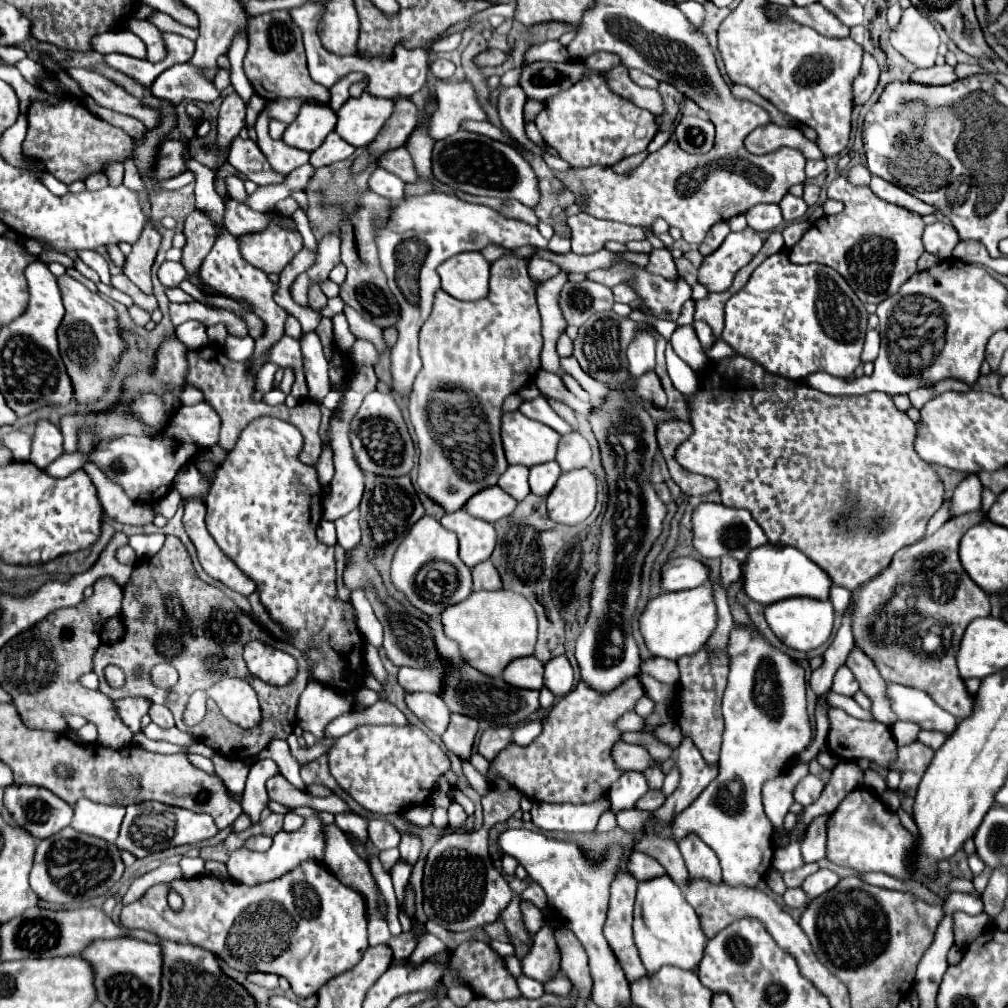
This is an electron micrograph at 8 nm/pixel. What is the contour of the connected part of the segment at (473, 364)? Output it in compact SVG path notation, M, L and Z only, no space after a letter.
M504 254L490 266L490 292L486 298L460 302L450 298L444 290L438 290L432 314L420 330L422 370L416 376L408 406L420 448L418 486L446 512L460 510L470 496L482 488L494 486L508 468L500 442L502 402L532 382L540 370L542 324L536 304L536 288L538 282L528 274L528 258Z

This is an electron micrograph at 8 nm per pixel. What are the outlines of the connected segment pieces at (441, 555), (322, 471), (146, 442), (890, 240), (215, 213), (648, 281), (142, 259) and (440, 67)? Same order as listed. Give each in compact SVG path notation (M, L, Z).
M424 516L420 518L412 530L408 532L408 536L402 540L402 544L398 546L396 554L394 554L394 560L392 560L392 584L396 586L396 590L400 590L408 602L418 608L420 612L428 614L428 616L438 616L446 606L452 606L454 604L454 598L450 596L448 604L440 604L440 606L434 606L426 600L422 600L416 592L414 592L414 578L416 578L416 572L426 564L426 562L432 562L432 560L444 560L444 562L450 562L452 566L456 566L458 570L458 588L456 588L456 602L462 602L470 592L472 592L472 576L470 576L470 568L458 558L458 538L454 536L454 532L442 528L442 524L430 516Z
M324 446L322 450L322 456L320 456L320 462L316 464L316 470L318 470L318 480L322 486L328 484L328 478L332 478L334 474L334 464L332 464L332 448L330 446Z
M206 402L194 406L180 406L176 408L174 416L170 416L168 428L156 436L124 434L110 440L102 440L98 448L92 452L92 458L90 454L79 451L72 454L64 453L44 470L54 478L65 478L82 464L92 460L98 468L102 468L102 472L108 478L112 478L124 488L128 498L136 502L158 502L162 496L168 494L178 470L194 460L194 452L198 452L198 448L212 448L218 442L220 426L222 426L220 416Z
M846 172L832 180L828 196L844 202L842 214L816 220L800 242L790 248L789 258L794 264L817 262L834 268L844 276L864 304L880 304L896 294L898 288L916 272L916 260L924 252L922 216L874 196L870 186L852 184Z
M188 150L184 152L186 170L194 172L196 178L196 208L208 210L208 214L214 218L216 224L222 224L224 214L224 200L214 190L214 170L202 166L198 160L194 160Z
M614 264L614 268L600 268L600 270L588 272L586 276L588 276L588 280L602 282L606 286L616 286L616 284L622 284L622 282L632 286L632 290L638 294L638 298L644 306L644 314L650 316L650 318L658 318L658 320L676 322L678 316L680 316L682 304L686 300L690 300L690 296L692 296L692 288L682 276L678 276L676 280L668 280L668 278L662 278L658 274L648 272L646 268L634 268L634 264Z
M146 222L142 236L132 244L132 252L126 258L124 274L144 292L152 294L152 264L156 260L158 248L162 244L162 234L156 224Z
M438 58L438 60L434 60L432 64L430 64L430 72L436 76L436 78L450 78L452 74L454 74L454 64L450 62L450 60L442 60L442 58Z

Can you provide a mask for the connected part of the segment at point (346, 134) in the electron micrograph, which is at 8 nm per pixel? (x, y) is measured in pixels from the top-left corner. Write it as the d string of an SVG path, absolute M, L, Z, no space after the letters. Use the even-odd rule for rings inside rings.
M364 92L358 98L346 100L338 110L336 132L352 146L368 146L392 116L394 102L390 98L380 98Z

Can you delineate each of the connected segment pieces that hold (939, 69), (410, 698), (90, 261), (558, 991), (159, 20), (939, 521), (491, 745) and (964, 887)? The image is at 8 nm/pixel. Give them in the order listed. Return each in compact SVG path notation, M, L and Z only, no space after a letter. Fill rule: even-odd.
M930 66L930 68L918 68L910 80L920 84L952 84L956 80L954 66Z
M406 692L404 702L434 734L444 734L450 720L450 710L446 704L442 704L440 696L426 692Z
M78 252L78 256L100 274L100 280L110 286L110 272L108 272L108 262L98 254L98 252Z
M558 970L558 974L550 982L544 982L544 992L556 994L556 996L570 996L572 984L570 984L568 976L564 974L564 970Z
M154 12L154 14L150 16L150 22L156 24L162 32L174 32L174 34L180 34L180 36L186 36L186 38L192 38L192 40L198 38L198 30L196 30L196 28L184 26L184 24L176 22L176 20L174 20L172 16L168 16L168 14Z
M945 502L941 508L932 516L932 518L928 522L928 526L926 528L925 535L923 538L927 538L928 536L931 536L938 530L949 518L950 512L950 503Z
M498 726L498 728L488 728L484 730L484 734L480 736L478 742L478 752L486 758L486 760L494 760L496 754L512 744L512 728L506 726Z
M954 878L948 884L948 890L950 892L967 892L967 893L976 893L973 882L966 880L966 878Z

